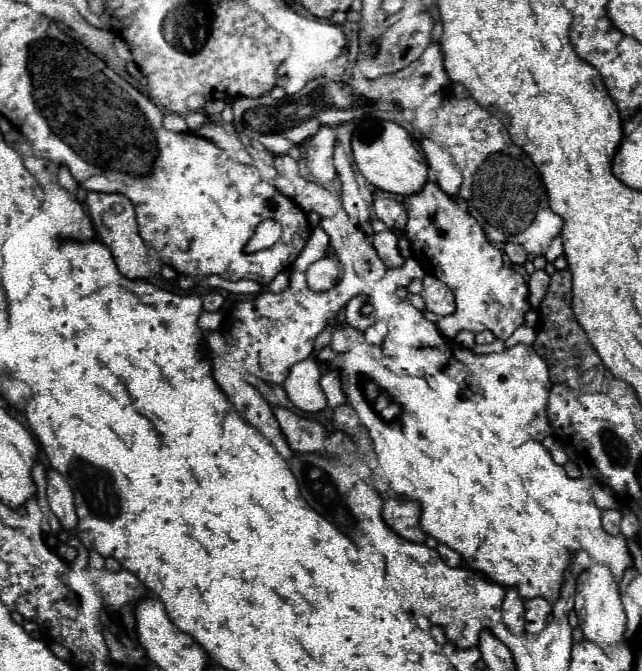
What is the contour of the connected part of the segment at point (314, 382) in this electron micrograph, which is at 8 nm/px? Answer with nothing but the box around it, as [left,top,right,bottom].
[283,355,327,413]

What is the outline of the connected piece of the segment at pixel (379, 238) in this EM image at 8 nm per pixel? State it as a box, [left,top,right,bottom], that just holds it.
[373,229,403,267]

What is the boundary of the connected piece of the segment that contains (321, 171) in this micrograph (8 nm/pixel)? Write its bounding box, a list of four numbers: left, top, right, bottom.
[307,125,337,185]

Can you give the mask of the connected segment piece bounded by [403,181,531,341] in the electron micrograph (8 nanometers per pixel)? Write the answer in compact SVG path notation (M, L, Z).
M429 181L419 193L405 197L403 203L409 215L405 237L411 243L413 257L423 265L425 273L441 279L455 295L457 309L437 319L439 331L445 337L455 337L463 329L473 333L489 329L497 339L509 339L523 323L525 311L531 309L525 279L511 267L503 267L501 251L485 239L477 219L439 185Z

